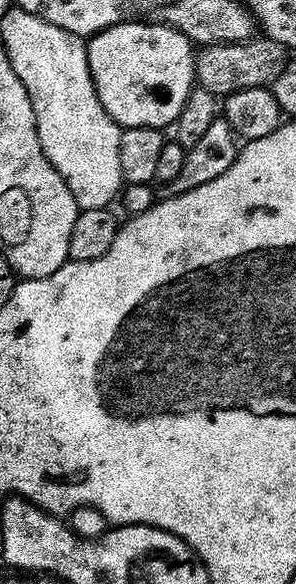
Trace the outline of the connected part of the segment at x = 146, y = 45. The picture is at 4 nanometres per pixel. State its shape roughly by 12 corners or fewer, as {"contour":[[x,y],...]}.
{"contour":[[159,22],[87,41],[102,106],[124,130],[175,125],[197,49]]}

